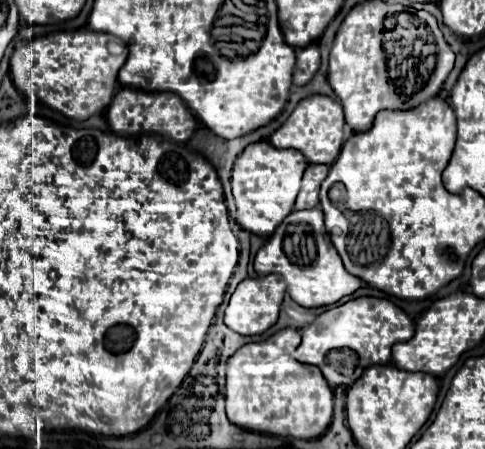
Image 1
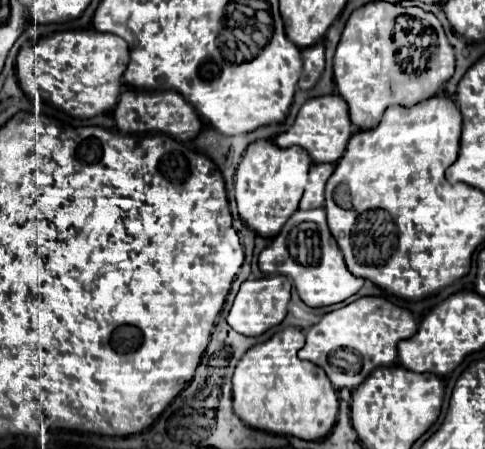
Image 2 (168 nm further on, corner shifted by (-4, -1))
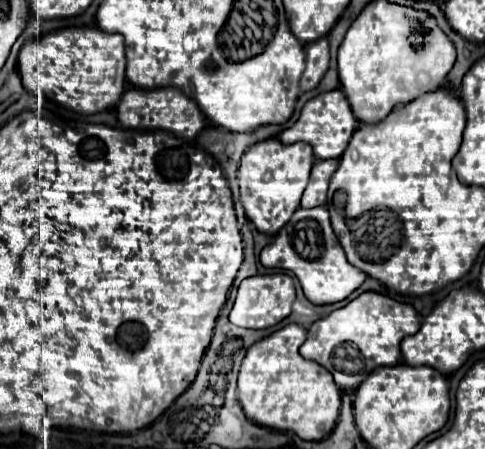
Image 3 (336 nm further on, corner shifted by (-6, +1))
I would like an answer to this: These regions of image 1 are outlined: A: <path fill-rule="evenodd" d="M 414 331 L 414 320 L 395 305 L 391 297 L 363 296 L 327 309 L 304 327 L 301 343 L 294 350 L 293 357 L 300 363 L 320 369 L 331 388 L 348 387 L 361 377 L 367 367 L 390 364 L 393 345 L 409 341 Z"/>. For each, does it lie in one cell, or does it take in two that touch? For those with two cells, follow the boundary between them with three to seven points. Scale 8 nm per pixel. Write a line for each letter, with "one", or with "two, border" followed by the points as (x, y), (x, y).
A: one

